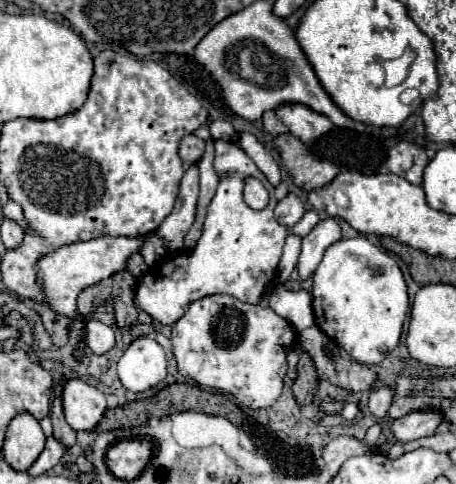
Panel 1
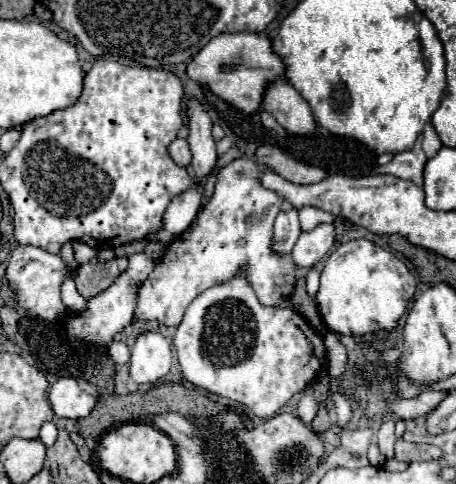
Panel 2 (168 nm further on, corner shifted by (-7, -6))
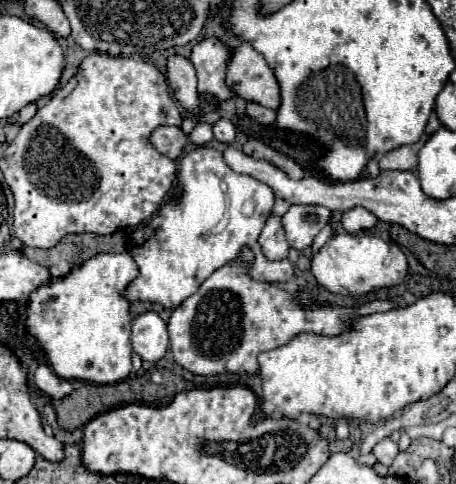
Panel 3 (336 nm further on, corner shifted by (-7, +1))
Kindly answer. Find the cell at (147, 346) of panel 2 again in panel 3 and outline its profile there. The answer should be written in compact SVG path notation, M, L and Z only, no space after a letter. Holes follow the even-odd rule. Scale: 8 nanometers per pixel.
M144 312L132 322L132 348L146 362L156 362L168 348L166 322L156 312Z

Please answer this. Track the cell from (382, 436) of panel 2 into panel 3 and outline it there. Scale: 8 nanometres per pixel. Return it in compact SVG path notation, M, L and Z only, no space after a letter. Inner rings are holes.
M384 438L382 442L378 442L372 450L372 454L376 456L376 460L384 466L390 466L398 454L398 444L392 438Z

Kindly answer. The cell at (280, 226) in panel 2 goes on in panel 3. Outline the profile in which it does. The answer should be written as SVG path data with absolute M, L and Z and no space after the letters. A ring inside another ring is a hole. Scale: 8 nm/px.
M270 218L266 222L266 226L262 228L262 232L258 236L258 244L262 248L262 254L268 260L284 260L284 258L288 258L286 236L284 236L284 230L280 226L280 218Z

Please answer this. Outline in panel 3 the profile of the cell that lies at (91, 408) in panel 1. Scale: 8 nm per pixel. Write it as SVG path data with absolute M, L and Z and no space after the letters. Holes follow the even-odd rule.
M42 364L42 366L36 368L36 372L34 372L34 382L36 382L36 386L38 386L44 394L48 394L48 396L52 396L52 398L56 398L56 400L68 396L68 394L74 390L74 386L72 386L70 380L64 380L64 378L60 378L60 376L56 376L54 370L52 370L50 366L46 366L46 364Z

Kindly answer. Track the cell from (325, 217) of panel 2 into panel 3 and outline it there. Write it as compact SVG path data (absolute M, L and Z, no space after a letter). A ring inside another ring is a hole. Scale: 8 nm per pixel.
M352 208L348 212L344 212L342 216L342 224L348 232L362 232L362 230L370 230L372 226L376 226L378 218L372 216L372 212L368 212L366 208Z

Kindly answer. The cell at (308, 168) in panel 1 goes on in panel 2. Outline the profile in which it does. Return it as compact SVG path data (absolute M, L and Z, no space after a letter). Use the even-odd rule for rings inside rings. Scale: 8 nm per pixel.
M278 145L258 147L256 161L260 165L276 171L278 175L282 175L284 179L288 179L290 183L296 183L296 185L312 185L312 183L320 183L322 179L328 177L328 173L324 169L296 161Z

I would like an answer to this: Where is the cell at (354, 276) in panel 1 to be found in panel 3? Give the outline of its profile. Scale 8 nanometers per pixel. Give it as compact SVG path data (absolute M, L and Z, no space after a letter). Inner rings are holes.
M366 232L360 234L338 234L332 236L314 256L310 272L326 290L342 296L364 296L380 286L388 288L392 284L400 284L408 274L408 262L404 252L396 244L388 244L378 236L370 236Z

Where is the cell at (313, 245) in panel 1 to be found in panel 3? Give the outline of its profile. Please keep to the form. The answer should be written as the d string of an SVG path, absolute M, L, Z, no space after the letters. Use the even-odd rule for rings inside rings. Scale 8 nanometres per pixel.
M290 206L282 216L282 228L288 244L296 250L306 250L314 236L328 222L330 210L324 206Z

